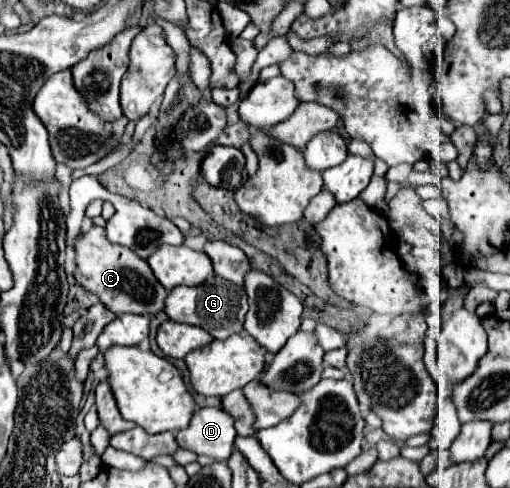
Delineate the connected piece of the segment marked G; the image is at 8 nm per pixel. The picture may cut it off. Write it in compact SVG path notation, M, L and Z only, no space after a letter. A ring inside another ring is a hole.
M220 279L216 283L202 283L198 287L178 285L168 293L166 307L164 307L164 313L172 321L198 325L198 327L206 329L214 339L226 339L234 333L242 333L246 311L248 311L246 291L242 287L226 281L226 279Z

